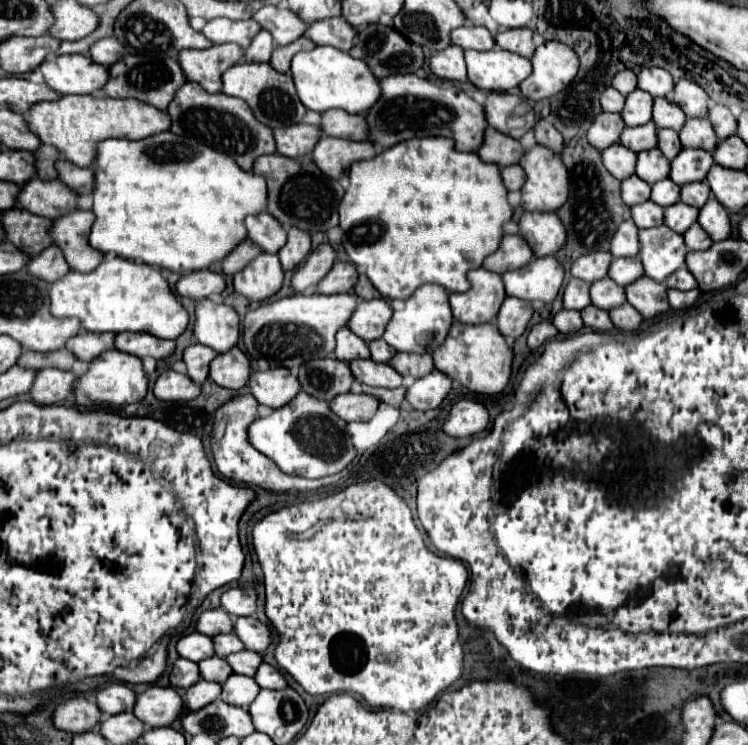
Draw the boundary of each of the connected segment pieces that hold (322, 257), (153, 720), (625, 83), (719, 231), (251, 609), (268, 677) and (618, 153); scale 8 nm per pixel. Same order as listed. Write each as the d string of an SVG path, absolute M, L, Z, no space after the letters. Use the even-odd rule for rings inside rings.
M320 244L304 264L300 264L294 270L294 278L292 278L292 288L296 292L304 292L308 286L316 286L326 272L330 272L330 268L336 262L336 252L330 244Z
M148 686L146 692L142 692L136 700L134 706L134 716L138 716L144 724L152 726L152 728L162 728L162 726L170 726L174 720L178 720L184 714L184 702L180 698L180 694L174 688L160 688L160 686Z
M622 70L622 72L618 72L616 76L614 76L614 82L612 82L612 86L620 92L620 94L630 94L630 92L634 92L636 88L638 88L638 78L636 78L636 74L632 72L632 70Z
M710 198L702 208L700 208L700 218L698 224L708 232L708 236L714 242L722 242L730 236L730 218L728 218L728 210L718 204L716 198Z
M230 588L222 594L222 608L232 616L252 616L256 612L256 598L254 588Z
M266 662L258 668L258 672L256 672L254 678L256 678L256 682L258 682L260 688L268 688L268 690L282 690L282 688L288 686L286 680L284 680L284 676L276 668L272 668L270 664L266 664Z
M612 144L610 148L602 150L602 162L606 170L618 180L626 180L626 176L636 174L636 152L622 144Z

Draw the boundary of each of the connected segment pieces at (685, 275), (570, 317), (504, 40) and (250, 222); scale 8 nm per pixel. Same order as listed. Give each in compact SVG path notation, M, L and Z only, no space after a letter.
M682 266L678 272L674 272L668 280L666 280L668 288L678 288L678 290L692 290L698 288L698 282L694 280L694 276L690 274L690 270L686 266Z
M562 310L554 316L552 322L562 334L576 334L584 328L584 322L582 322L582 316L578 310Z
M514 28L514 30L504 30L496 36L496 44L504 50L516 52L524 58L530 58L536 52L534 40L532 40L532 30L530 28Z
M268 212L248 216L246 228L248 228L248 238L256 242L260 248L264 248L264 252L278 254L282 244L286 244L286 230Z

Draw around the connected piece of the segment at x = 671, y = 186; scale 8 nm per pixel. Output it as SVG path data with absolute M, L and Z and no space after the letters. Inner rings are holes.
M670 178L660 180L656 184L652 184L652 202L656 202L662 208L668 208L670 204L676 204L680 200L680 186L674 184Z

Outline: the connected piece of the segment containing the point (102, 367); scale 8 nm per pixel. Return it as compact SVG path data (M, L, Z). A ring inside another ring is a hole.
M116 348L104 352L96 360L92 360L88 374L80 376L76 386L74 386L76 402L80 406L86 406L86 408L134 404L134 402L144 400L146 392L148 392L148 374L142 368L142 360L132 356L132 354L118 352Z

